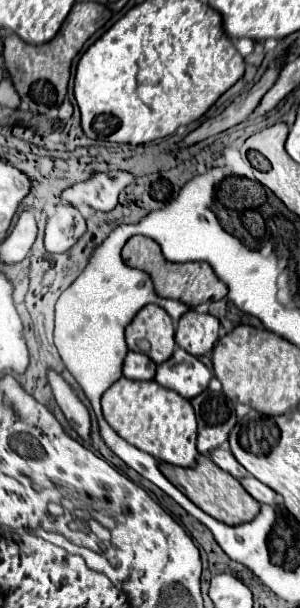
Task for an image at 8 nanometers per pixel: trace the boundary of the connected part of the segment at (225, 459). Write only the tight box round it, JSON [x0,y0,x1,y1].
[209,448,247,480]

